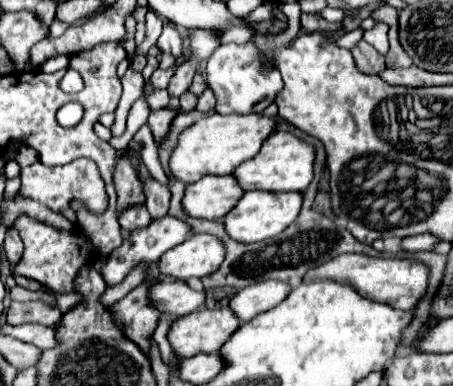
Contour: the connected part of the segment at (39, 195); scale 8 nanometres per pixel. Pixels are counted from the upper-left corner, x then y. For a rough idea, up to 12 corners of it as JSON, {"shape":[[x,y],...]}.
{"shape":[[90,158],[22,168],[20,192],[76,220],[72,202],[92,214],[108,208]]}

